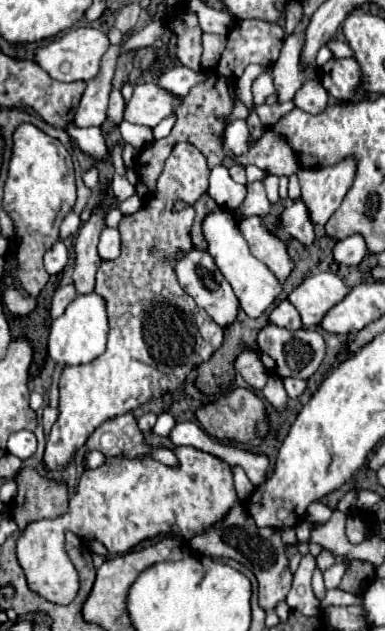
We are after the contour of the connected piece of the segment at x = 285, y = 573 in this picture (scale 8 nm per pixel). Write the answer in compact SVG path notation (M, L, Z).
M235 505L229 511L229 515L217 523L215 529L211 527L205 533L193 537L189 541L189 545L197 553L203 553L207 557L215 557L215 559L229 557L229 559L239 561L247 569L251 569L253 575L257 577L257 583L259 583L259 607L263 611L271 611L277 607L279 601L285 601L285 595L291 589L293 575L291 575L289 565L287 565L289 559L285 553L281 531L279 529L259 529L241 505Z

